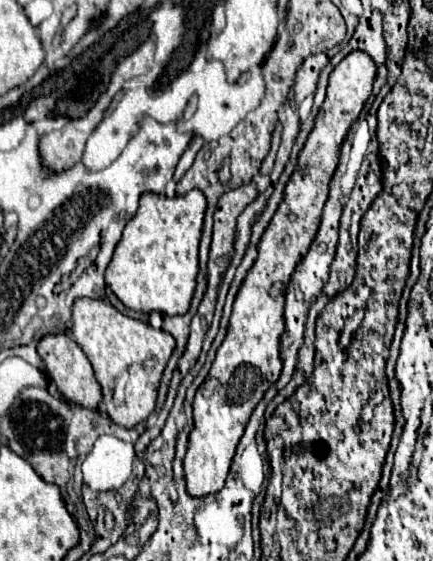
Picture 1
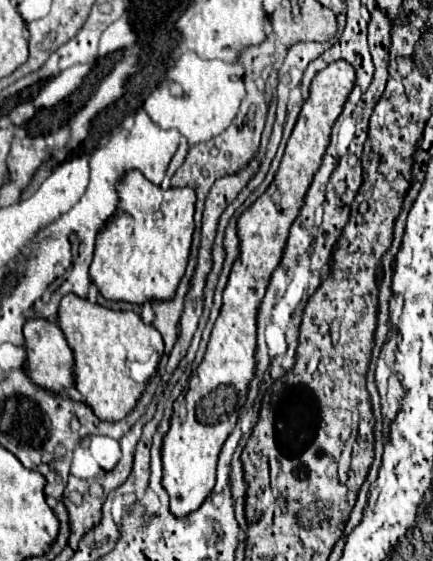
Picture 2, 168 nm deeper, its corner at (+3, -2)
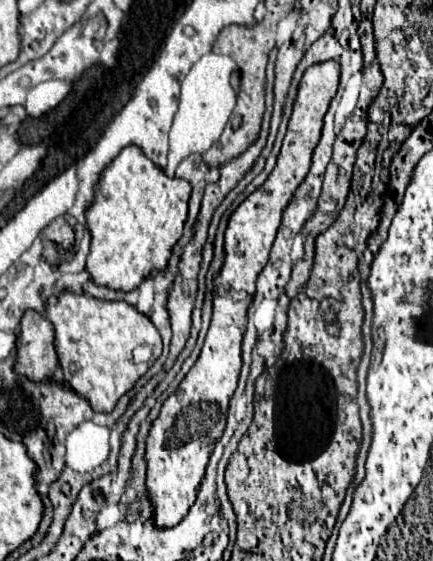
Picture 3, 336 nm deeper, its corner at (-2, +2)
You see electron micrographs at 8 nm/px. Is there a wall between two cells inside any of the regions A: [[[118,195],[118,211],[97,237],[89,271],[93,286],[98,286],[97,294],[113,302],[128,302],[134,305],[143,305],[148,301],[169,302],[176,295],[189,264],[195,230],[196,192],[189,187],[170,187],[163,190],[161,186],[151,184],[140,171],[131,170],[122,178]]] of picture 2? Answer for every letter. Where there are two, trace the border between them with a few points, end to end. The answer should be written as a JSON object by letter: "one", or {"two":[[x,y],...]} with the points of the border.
{"A":"one"}

